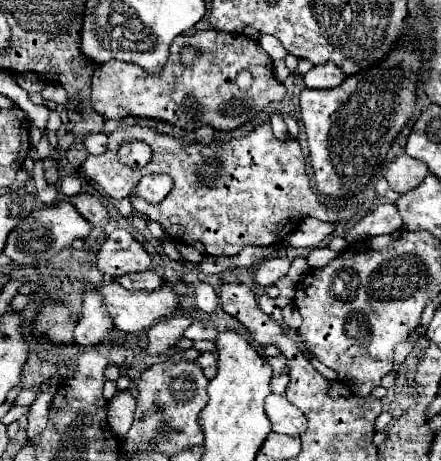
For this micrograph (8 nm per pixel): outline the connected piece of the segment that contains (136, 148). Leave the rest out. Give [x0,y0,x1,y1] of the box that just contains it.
[118,140,152,168]

